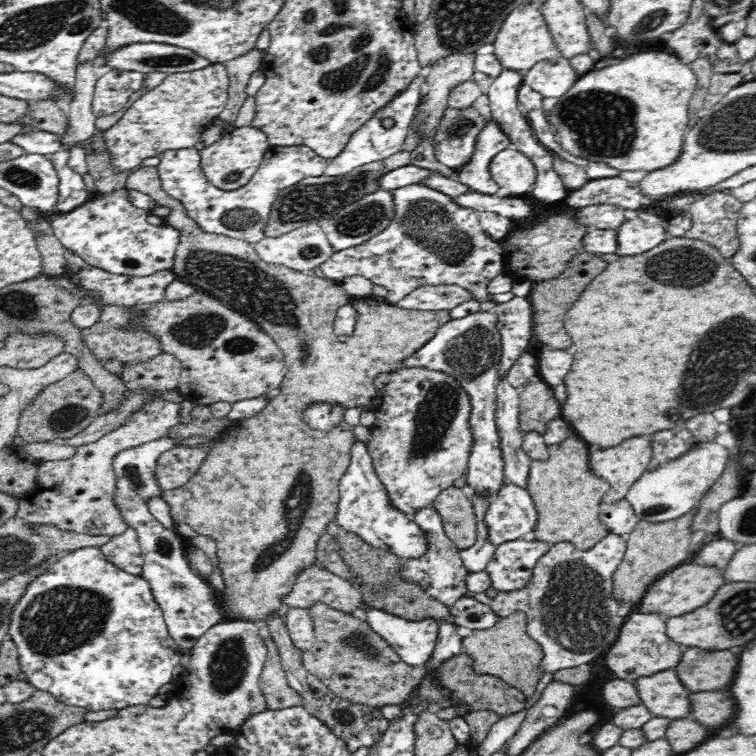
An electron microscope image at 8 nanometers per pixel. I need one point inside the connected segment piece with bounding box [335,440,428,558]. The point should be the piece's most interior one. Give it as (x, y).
(364, 508)

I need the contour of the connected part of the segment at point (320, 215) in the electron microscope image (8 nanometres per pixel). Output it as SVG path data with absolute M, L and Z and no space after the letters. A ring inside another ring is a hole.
M401 151L382 161L370 162L351 170L348 174L339 177L318 176L301 180L298 185L293 185L281 191L277 200L272 204L270 222L264 226L264 236L273 237L290 232L295 228L310 223L321 223L328 220L338 209L358 202L364 195L373 194L381 189L378 178L392 172L394 168L410 164L411 154Z

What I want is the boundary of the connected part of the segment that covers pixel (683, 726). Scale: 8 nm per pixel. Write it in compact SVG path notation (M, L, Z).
M678 718L672 719L664 735L672 746L672 750L678 754L702 744L708 738L708 728L694 722L693 718Z

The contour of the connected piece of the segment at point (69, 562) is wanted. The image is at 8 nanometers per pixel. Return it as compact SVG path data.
M96 546L79 548L58 556L48 566L46 571L40 573L37 577L34 577L34 580L29 582L26 590L18 599L18 604L14 606L14 610L10 614L9 638L17 648L19 666L21 667L21 672L26 675L26 682L38 690L52 694L58 702L63 702L70 706L80 706L88 711L92 710L92 712L106 709L122 710L126 707L148 704L158 694L158 690L164 684L174 680L172 671L180 665L180 658L182 658L183 654L183 649L170 637L163 618L162 608L155 602L148 581L144 580L142 576L128 574L108 562L102 551Z

